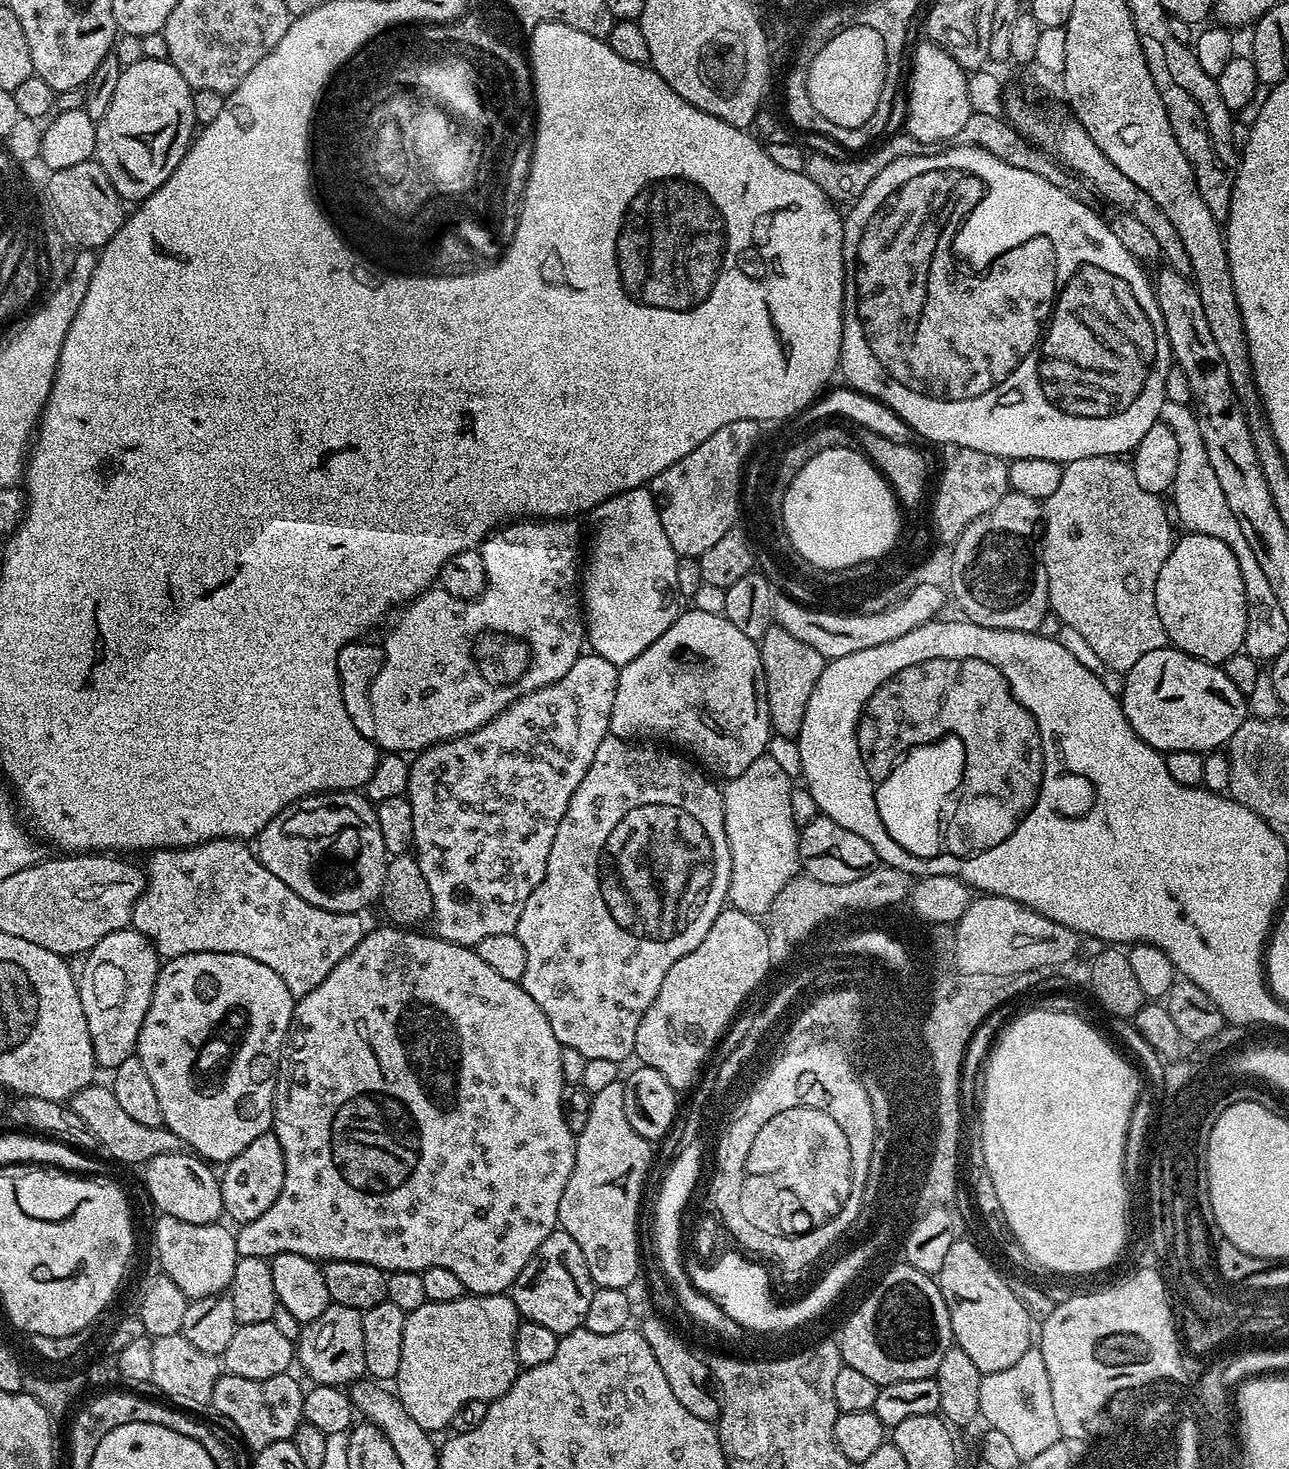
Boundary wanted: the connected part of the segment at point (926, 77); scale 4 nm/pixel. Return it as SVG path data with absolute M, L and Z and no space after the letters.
M931 42L923 43L910 56L910 75L906 80L906 130L918 138L918 142L936 146L939 140L952 142L973 113L968 93L969 73L944 47Z

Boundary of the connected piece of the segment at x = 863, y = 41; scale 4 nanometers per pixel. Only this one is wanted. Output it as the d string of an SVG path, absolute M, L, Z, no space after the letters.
M870 26L844 28L830 37L809 63L807 88L810 102L834 125L857 128L870 118L870 114L874 114L886 72L886 46L882 42L882 34L878 34L878 30L870 30Z

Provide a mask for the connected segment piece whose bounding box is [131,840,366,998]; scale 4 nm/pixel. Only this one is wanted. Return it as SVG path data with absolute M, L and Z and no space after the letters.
M207 840L191 848L162 848L153 851L148 858L144 893L134 906L131 927L156 947L156 955L161 958L195 952L233 952L249 956L270 966L270 970L284 979L293 997L299 998L321 984L364 937L363 915L315 908L294 894L286 882L274 878L245 841Z

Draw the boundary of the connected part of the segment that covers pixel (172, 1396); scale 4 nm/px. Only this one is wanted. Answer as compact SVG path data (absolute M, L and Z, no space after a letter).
M182 1335L157 1336L151 1341L150 1370L151 1383L161 1392L167 1403L192 1414L200 1414L203 1408L207 1409L212 1403L214 1382L222 1374L222 1364L217 1357L202 1354L202 1350L190 1346Z

